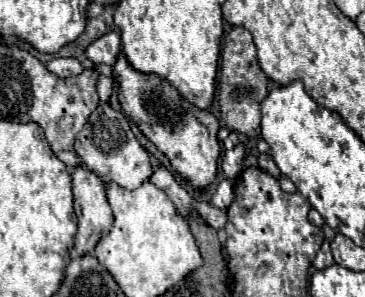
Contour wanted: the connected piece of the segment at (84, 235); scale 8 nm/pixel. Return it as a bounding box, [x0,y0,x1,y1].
[72,166,114,254]

